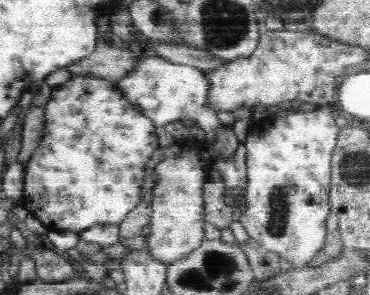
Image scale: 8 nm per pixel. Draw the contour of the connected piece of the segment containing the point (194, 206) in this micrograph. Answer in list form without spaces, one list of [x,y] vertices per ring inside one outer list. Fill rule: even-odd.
[[[189,148],[187,156],[165,158],[155,174],[159,178],[153,188],[153,210],[151,210],[150,235],[147,238],[147,248],[150,256],[163,264],[171,264],[194,251],[202,243],[205,224],[205,200],[203,200],[203,184],[207,176],[205,159],[197,154],[197,148]]]

